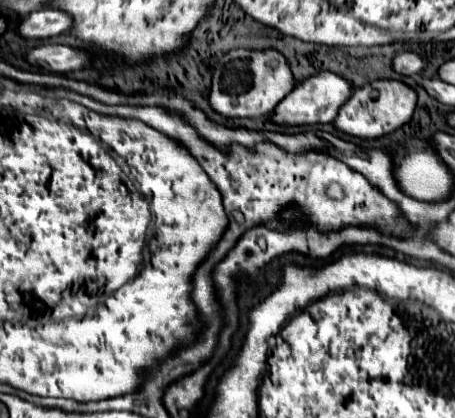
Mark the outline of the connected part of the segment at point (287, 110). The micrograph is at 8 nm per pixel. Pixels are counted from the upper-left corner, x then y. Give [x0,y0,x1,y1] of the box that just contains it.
[270,71,352,127]

